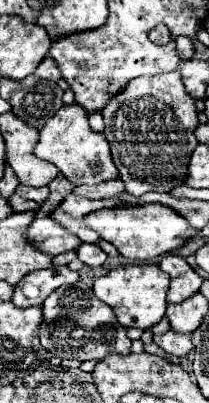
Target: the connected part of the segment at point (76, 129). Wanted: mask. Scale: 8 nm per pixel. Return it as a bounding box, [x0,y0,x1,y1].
[36,105,118,185]

